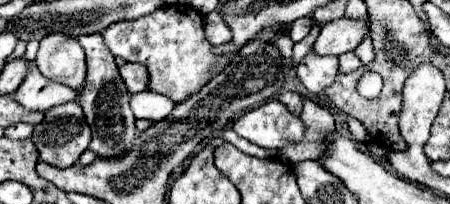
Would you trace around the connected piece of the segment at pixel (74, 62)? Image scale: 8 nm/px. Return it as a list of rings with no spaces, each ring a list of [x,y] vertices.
[[[53,32],[39,42],[39,52],[35,58],[39,72],[59,84],[69,88],[83,88],[85,84],[85,52],[81,44],[67,34]]]

